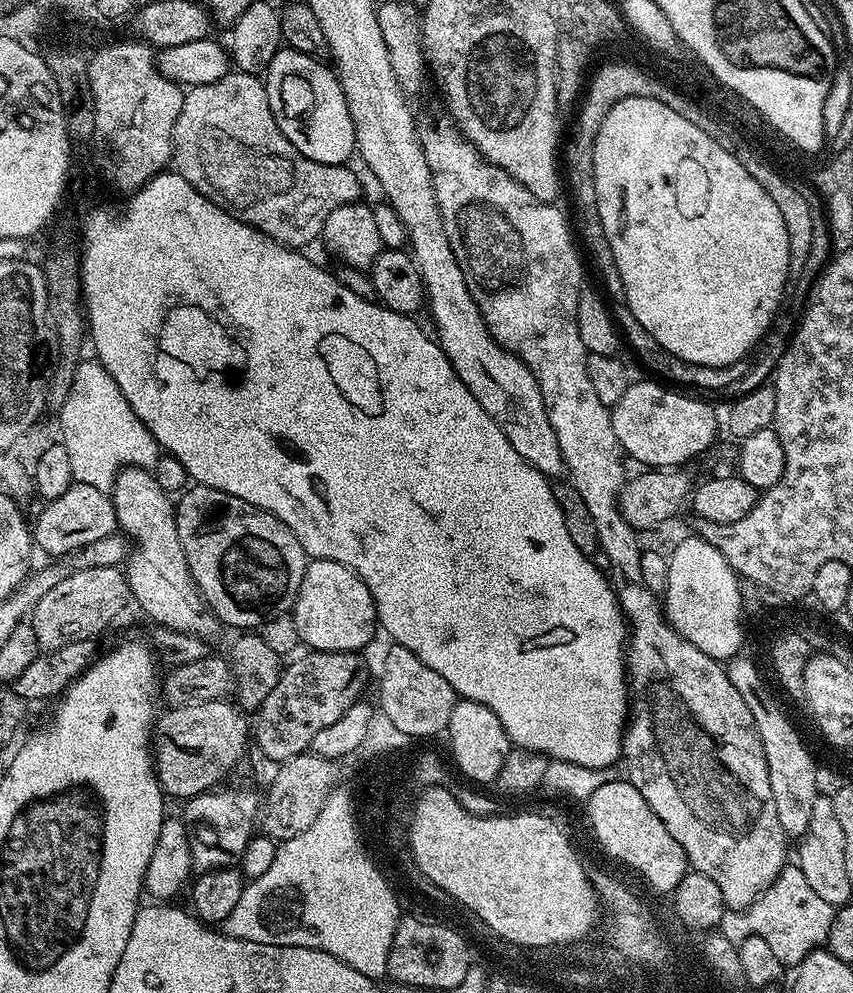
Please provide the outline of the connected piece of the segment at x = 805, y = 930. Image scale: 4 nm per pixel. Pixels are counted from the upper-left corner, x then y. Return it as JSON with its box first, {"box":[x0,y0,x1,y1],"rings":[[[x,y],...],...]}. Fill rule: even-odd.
{"box":[718,866,836,966],"rings":[[[785,866],[773,884],[749,908],[725,911],[718,931],[735,942],[751,936],[766,938],[780,964],[798,966],[809,952],[817,951],[827,941],[836,914],[834,905],[814,894],[810,882],[806,882],[806,874],[802,874],[798,866]]]}

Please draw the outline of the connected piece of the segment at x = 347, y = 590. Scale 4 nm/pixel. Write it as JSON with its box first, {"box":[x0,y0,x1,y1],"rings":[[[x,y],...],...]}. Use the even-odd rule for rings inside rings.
{"box":[294,559,378,653],"rings":[[[309,559],[294,601],[294,615],[301,641],[317,652],[359,653],[378,632],[376,604],[370,590],[352,569],[333,560]]]}

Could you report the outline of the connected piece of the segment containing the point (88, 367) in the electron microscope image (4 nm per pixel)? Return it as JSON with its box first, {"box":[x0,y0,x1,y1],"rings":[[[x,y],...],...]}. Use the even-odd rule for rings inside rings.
{"box":[58,358,162,493],"rings":[[[84,358],[78,365],[73,385],[70,386],[68,400],[59,410],[58,417],[60,417],[60,428],[64,431],[62,442],[70,454],[72,479],[77,484],[94,486],[94,490],[111,493],[116,475],[121,468],[131,466],[152,470],[155,469],[162,455],[162,449],[150,434],[148,427],[140,421],[138,414],[134,414],[130,402],[126,402],[122,390],[118,390],[112,375],[95,358]]]}

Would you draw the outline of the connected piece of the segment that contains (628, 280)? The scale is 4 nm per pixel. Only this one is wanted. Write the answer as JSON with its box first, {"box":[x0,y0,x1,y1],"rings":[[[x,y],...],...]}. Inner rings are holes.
{"box":[592,96,790,368],"rings":[[[628,96],[620,100],[606,114],[606,120],[596,131],[596,140],[592,150],[592,173],[596,183],[596,197],[598,198],[598,214],[608,239],[610,250],[614,254],[614,262],[618,266],[618,274],[622,278],[624,294],[623,303],[642,322],[642,326],[670,354],[682,358],[686,362],[694,362],[702,366],[725,368],[736,360],[743,360],[748,351],[756,343],[765,339],[766,333],[773,327],[777,319],[776,311],[780,308],[780,299],[784,296],[784,283],[790,277],[788,267],[788,235],[786,222],[782,222],[782,214],[778,214],[778,206],[774,206],[774,198],[766,194],[761,184],[746,170],[746,166],[734,158],[734,154],[727,152],[709,134],[698,130],[694,122],[682,118],[682,114],[674,114],[670,106],[658,102],[654,98],[638,98]]]}

